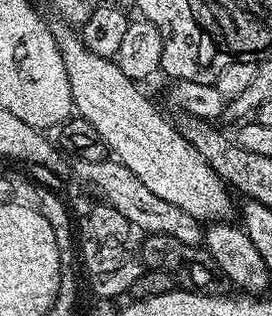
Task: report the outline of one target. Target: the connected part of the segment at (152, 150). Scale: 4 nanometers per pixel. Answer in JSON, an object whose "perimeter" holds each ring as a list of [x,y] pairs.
{"perimeter":[[[64,30],[68,31],[55,32],[56,45],[62,55],[62,65],[66,65],[66,77],[70,77],[70,93],[75,114],[81,119],[90,121],[90,125],[98,129],[98,137],[102,137],[109,152],[118,162],[126,165],[126,169],[130,169],[130,173],[134,173],[134,177],[138,177],[138,181],[142,181],[142,185],[146,185],[150,193],[162,197],[162,201],[170,201],[170,205],[178,205],[178,209],[190,213],[190,217],[195,219],[231,220],[233,192],[229,184],[225,183],[222,177],[218,177],[218,173],[210,169],[206,157],[202,157],[202,153],[198,153],[198,149],[194,149],[194,145],[190,145],[186,137],[182,137],[179,126],[173,120],[171,123],[166,116],[160,115],[159,109],[136,88],[139,86],[133,79],[126,77],[126,73],[118,69],[115,61],[90,53],[83,38],[77,32],[76,35],[72,32],[75,30]]]}

